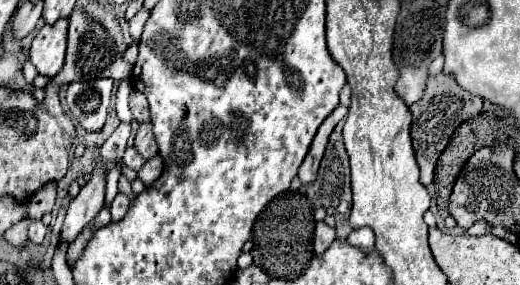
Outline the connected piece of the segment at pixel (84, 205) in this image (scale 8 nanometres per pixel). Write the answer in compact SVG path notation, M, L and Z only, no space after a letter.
M96 169L90 181L86 181L86 185L80 189L80 193L72 199L68 207L66 221L60 233L60 243L70 245L80 235L80 231L100 213L100 209L104 207L104 187L104 171Z

